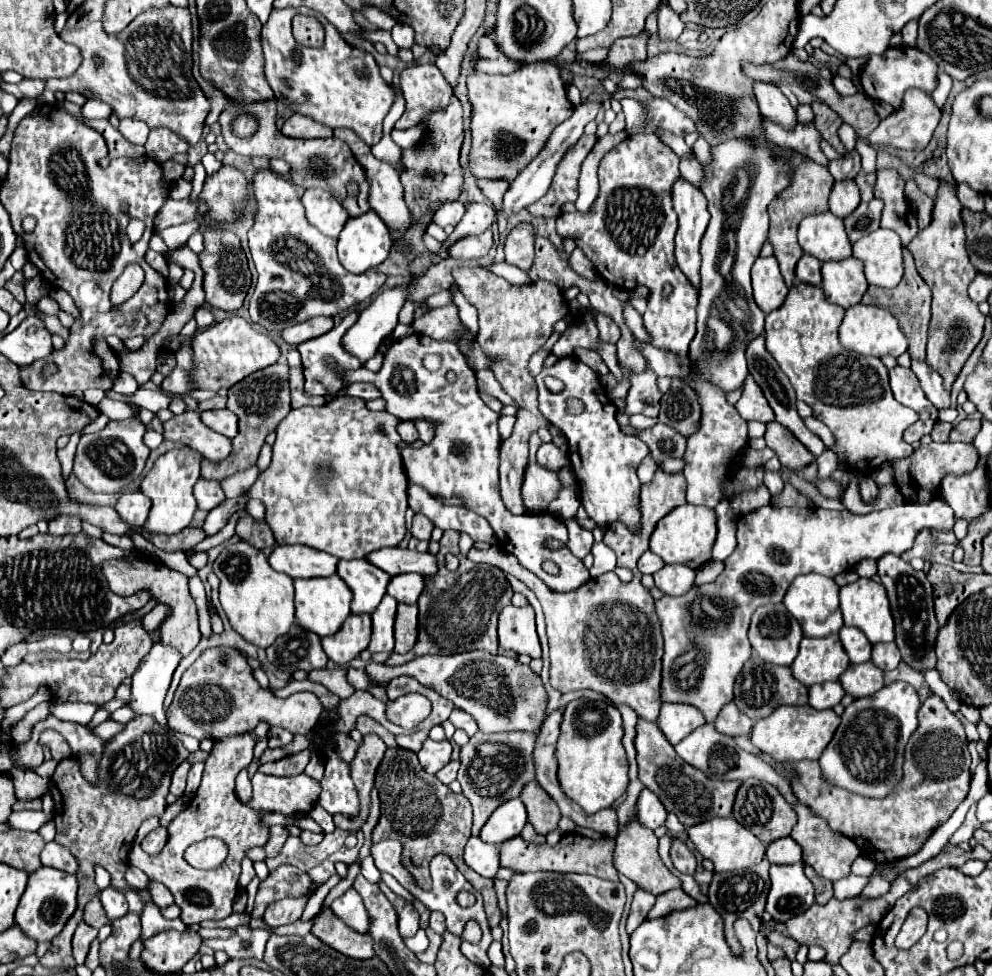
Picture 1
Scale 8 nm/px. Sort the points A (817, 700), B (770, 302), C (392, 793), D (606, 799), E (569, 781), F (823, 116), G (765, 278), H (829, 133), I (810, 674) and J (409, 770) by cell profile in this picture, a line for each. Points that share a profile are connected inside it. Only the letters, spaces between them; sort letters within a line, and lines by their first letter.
A
B G
C J
D E
F H
I

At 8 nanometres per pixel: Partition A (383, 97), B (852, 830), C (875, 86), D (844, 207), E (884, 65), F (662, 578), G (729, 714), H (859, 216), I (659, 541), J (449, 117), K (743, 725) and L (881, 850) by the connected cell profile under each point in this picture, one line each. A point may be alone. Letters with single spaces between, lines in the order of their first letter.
A
B L
C E
D
F
G K
H
I
J

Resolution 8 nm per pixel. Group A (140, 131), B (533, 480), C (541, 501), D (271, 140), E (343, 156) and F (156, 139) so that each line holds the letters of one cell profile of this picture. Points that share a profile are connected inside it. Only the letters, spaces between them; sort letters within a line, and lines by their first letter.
A
B C
D E
F

